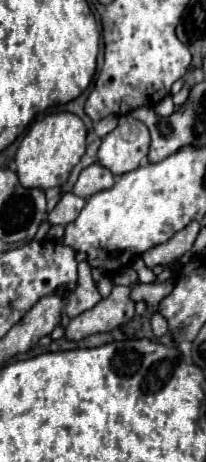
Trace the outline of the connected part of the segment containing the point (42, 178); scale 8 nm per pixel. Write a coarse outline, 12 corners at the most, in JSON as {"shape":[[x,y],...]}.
{"shape":[[70,112],[34,122],[16,152],[24,188],[68,180],[86,152]]}

